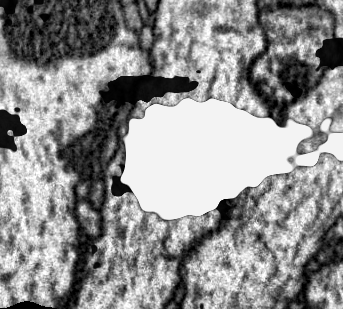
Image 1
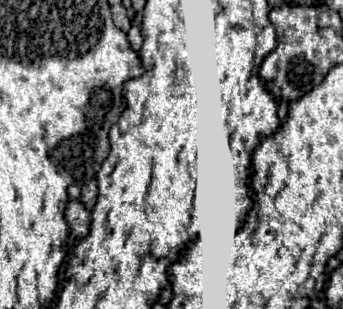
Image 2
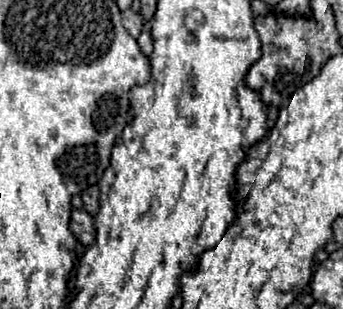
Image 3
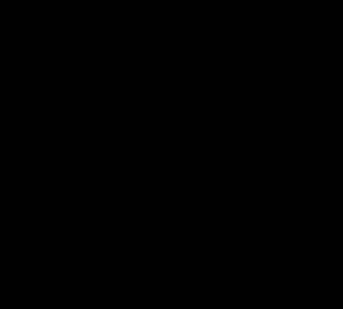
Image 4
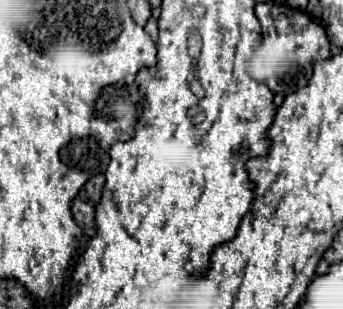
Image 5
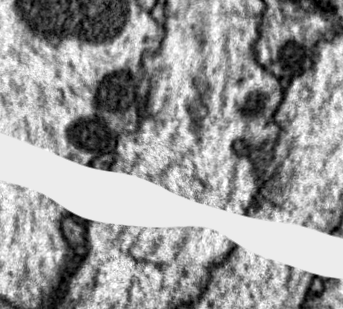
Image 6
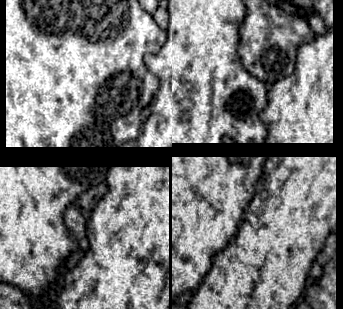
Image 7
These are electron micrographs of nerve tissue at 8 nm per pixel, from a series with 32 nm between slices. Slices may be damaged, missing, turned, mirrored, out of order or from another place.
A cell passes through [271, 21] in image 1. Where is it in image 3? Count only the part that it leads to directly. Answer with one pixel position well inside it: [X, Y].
[294, 49]

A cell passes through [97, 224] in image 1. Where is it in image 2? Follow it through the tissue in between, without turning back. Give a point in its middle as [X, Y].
[78, 217]

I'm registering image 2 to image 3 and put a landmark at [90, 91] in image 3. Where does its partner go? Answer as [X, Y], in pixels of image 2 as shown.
[82, 83]

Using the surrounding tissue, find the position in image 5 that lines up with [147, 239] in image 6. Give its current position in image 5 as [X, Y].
[154, 221]

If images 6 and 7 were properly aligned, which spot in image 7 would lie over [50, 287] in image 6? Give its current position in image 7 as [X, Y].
[56, 276]

